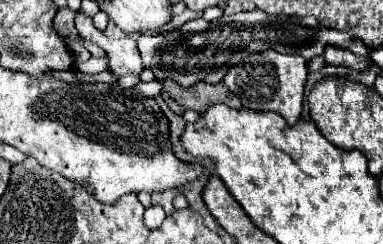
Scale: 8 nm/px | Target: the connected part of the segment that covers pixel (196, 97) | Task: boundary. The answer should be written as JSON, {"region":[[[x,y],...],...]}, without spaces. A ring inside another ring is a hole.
{"region":[[[164,80],[164,90],[184,108],[204,112],[210,104],[226,104],[232,108],[242,108],[240,100],[228,92],[224,82],[220,84],[196,84],[192,88],[180,88],[174,80]]]}

